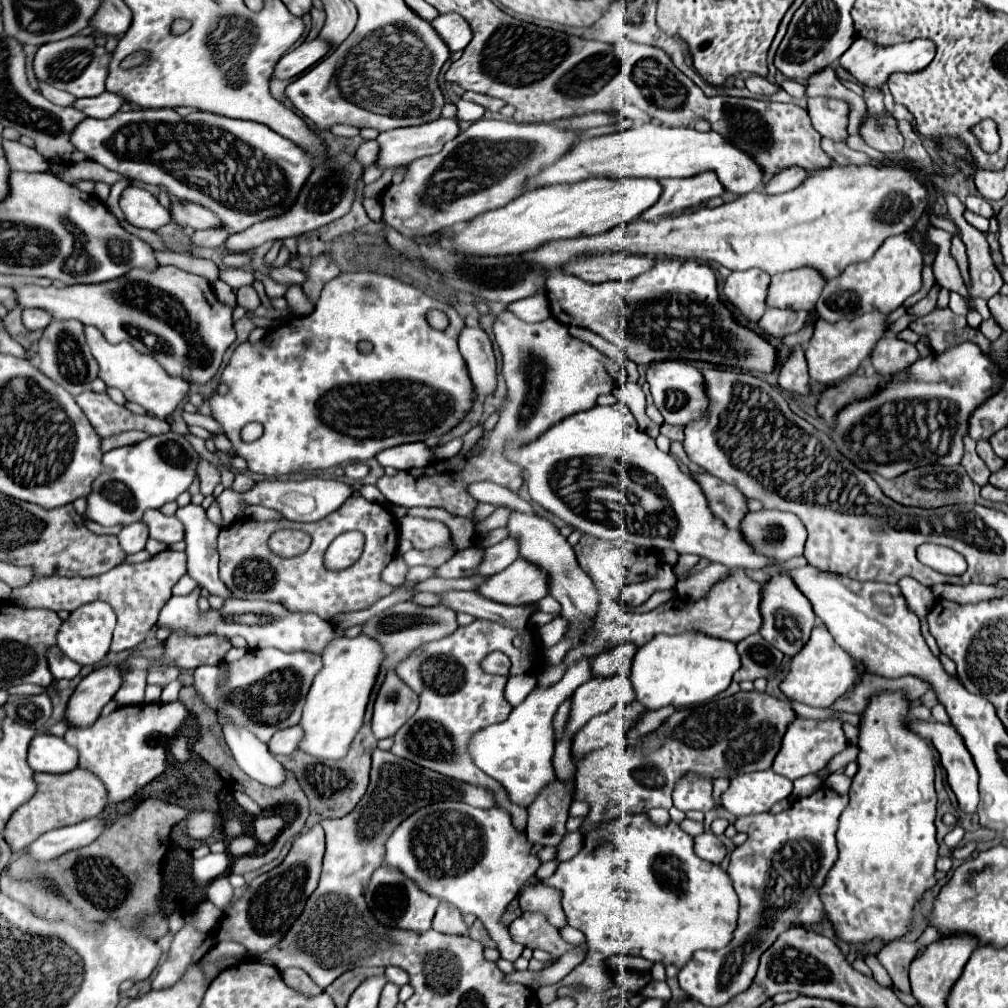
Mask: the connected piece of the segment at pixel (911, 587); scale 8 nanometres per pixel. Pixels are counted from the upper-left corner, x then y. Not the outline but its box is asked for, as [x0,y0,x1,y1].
[898,577,940,657]

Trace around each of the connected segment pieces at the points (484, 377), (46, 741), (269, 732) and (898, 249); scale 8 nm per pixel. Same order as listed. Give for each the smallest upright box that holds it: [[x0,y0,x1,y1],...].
[[458,327,496,395],[28,733,78,773],[194,649,322,741],[816,233,924,321]]

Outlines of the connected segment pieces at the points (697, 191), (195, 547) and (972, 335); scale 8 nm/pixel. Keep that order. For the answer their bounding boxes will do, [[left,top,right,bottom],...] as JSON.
[[644,173,724,221],[176,505,232,599],[910,309,990,353]]

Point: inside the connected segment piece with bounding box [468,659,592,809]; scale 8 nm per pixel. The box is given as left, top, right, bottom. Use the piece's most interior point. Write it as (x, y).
(518, 753)

